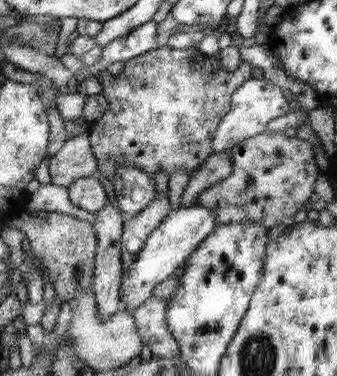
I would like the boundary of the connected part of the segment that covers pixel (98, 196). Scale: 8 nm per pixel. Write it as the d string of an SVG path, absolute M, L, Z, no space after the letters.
M96 176L78 178L73 185L66 189L70 201L81 210L96 213L108 206L109 196Z

